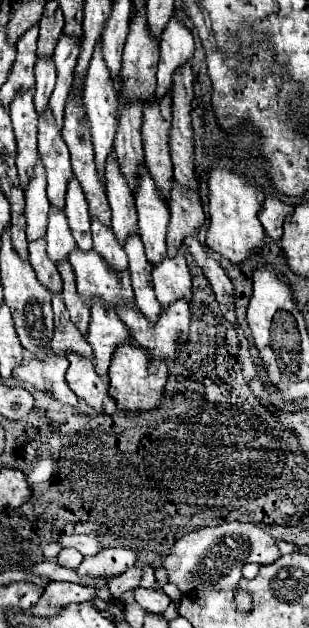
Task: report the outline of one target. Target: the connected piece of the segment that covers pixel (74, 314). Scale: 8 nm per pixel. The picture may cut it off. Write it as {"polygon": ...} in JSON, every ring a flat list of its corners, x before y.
{"polygon":[[68,260,58,262,58,272,64,280,64,290,62,290,62,298,66,302,66,308,70,312,70,320,78,326,78,330,82,334,86,334,88,330,88,322,90,322,90,308,86,304,86,300,82,300,82,296,78,296,76,290,76,280,74,280,74,272,70,268]]}

